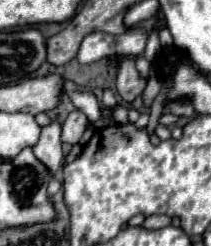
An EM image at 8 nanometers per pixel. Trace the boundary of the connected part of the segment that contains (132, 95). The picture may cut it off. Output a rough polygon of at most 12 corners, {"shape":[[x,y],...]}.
{"shape":[[133,59],[121,61],[117,75],[119,97],[125,103],[143,93],[147,79]]}

